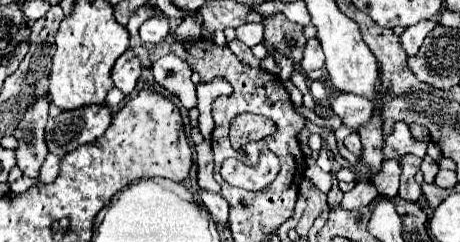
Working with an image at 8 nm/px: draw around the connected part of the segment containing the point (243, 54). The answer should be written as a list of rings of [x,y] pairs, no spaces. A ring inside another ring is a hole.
[[[233,40],[233,42],[229,44],[229,48],[231,48],[231,52],[233,52],[233,54],[243,62],[243,64],[259,66],[259,58],[255,58],[255,56],[251,54],[251,48],[245,46],[241,40]]]

